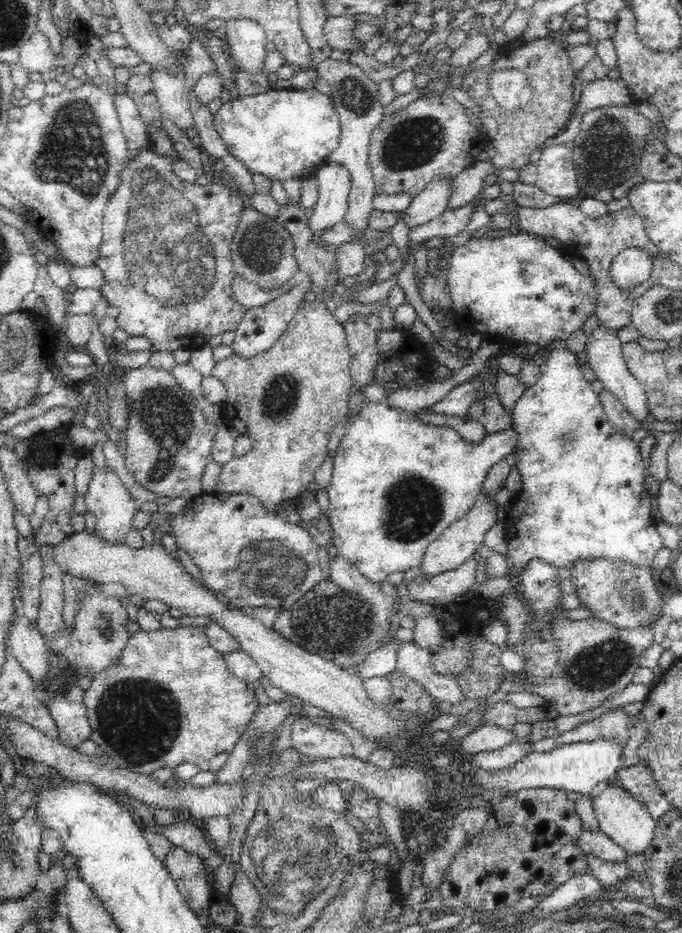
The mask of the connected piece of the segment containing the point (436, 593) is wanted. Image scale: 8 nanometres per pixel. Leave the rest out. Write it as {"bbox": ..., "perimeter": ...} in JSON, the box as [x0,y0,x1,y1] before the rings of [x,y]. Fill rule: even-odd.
{"bbox":[406,558,478,606],"perimeter":[[[472,558],[454,570],[429,577],[418,575],[406,584],[411,600],[433,606],[449,604],[457,595],[468,592],[474,586],[477,564],[478,561]]]}

